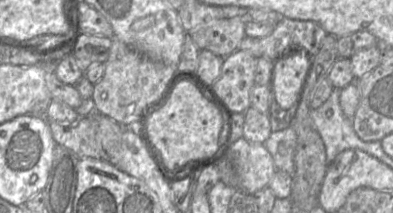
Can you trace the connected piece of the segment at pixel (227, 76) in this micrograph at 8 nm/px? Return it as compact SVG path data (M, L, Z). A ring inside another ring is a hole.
M239 49L228 57L225 57L221 74L211 85L230 112L244 113L251 107L250 93L255 85L256 69L257 58L244 50Z

